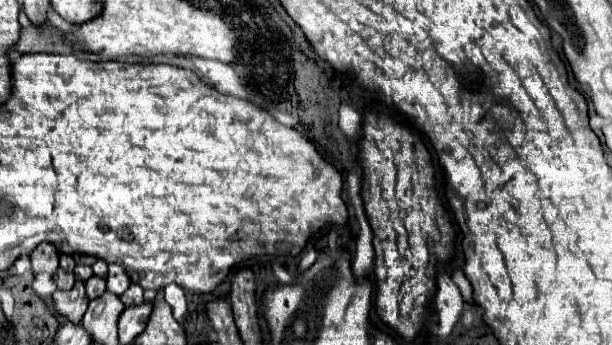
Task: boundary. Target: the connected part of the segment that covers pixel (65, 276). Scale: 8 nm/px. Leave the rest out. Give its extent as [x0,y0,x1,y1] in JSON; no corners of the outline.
[54,270,74,290]

